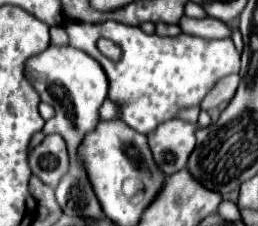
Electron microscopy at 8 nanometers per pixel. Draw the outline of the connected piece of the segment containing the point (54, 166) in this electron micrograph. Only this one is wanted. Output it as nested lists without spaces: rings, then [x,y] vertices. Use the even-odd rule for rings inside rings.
[[[52,133],[28,153],[28,165],[32,175],[36,175],[48,187],[56,187],[60,177],[68,171],[66,143],[60,135]]]

